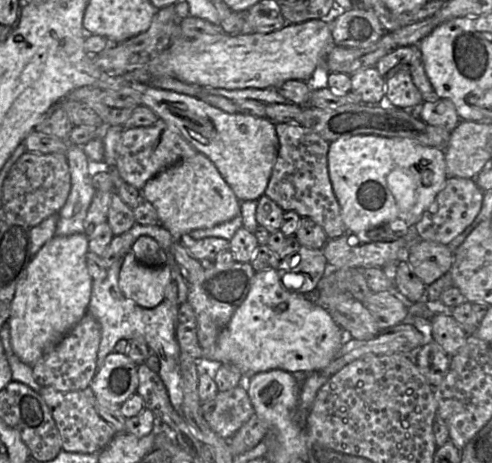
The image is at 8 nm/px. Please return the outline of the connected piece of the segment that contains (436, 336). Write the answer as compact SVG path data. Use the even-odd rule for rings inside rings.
M438 311L432 319L432 338L448 355L453 356L466 342L468 334L450 311Z

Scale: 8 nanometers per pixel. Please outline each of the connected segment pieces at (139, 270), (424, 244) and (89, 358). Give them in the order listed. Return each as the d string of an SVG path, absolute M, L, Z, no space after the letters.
M133 251L122 259L119 288L125 297L144 308L154 308L165 299L165 288L172 281L169 265L149 267L139 262Z
M418 240L409 250L409 265L427 286L451 269L453 253L448 245Z
M87 312L55 347L32 366L35 380L41 387L51 386L62 392L88 389L97 372L100 340L101 326Z

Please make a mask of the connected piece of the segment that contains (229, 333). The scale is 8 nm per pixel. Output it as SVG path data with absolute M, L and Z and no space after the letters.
M277 269L257 271L247 297L218 335L213 360L235 365L245 377L274 369L317 372L330 364L346 341L346 333L308 295L286 290Z

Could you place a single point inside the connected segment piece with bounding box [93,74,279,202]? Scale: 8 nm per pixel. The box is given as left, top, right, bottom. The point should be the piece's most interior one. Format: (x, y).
(244, 148)

